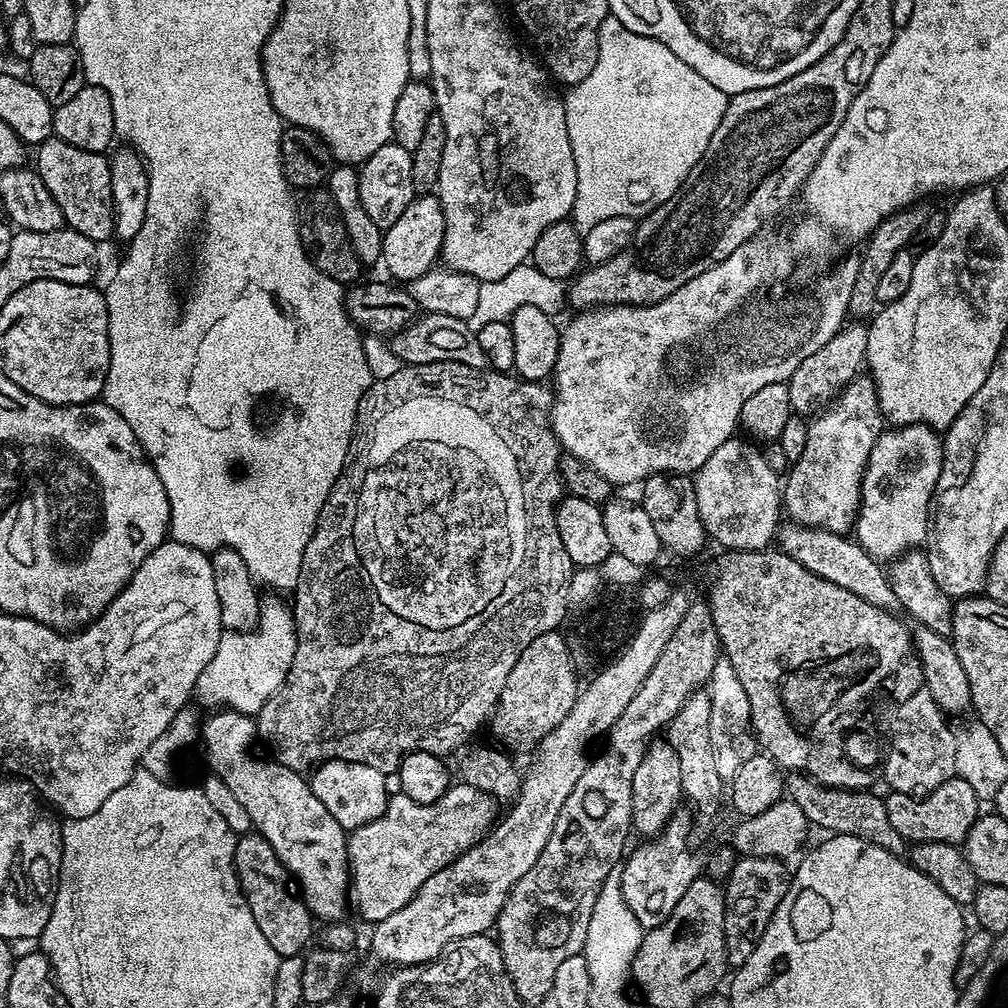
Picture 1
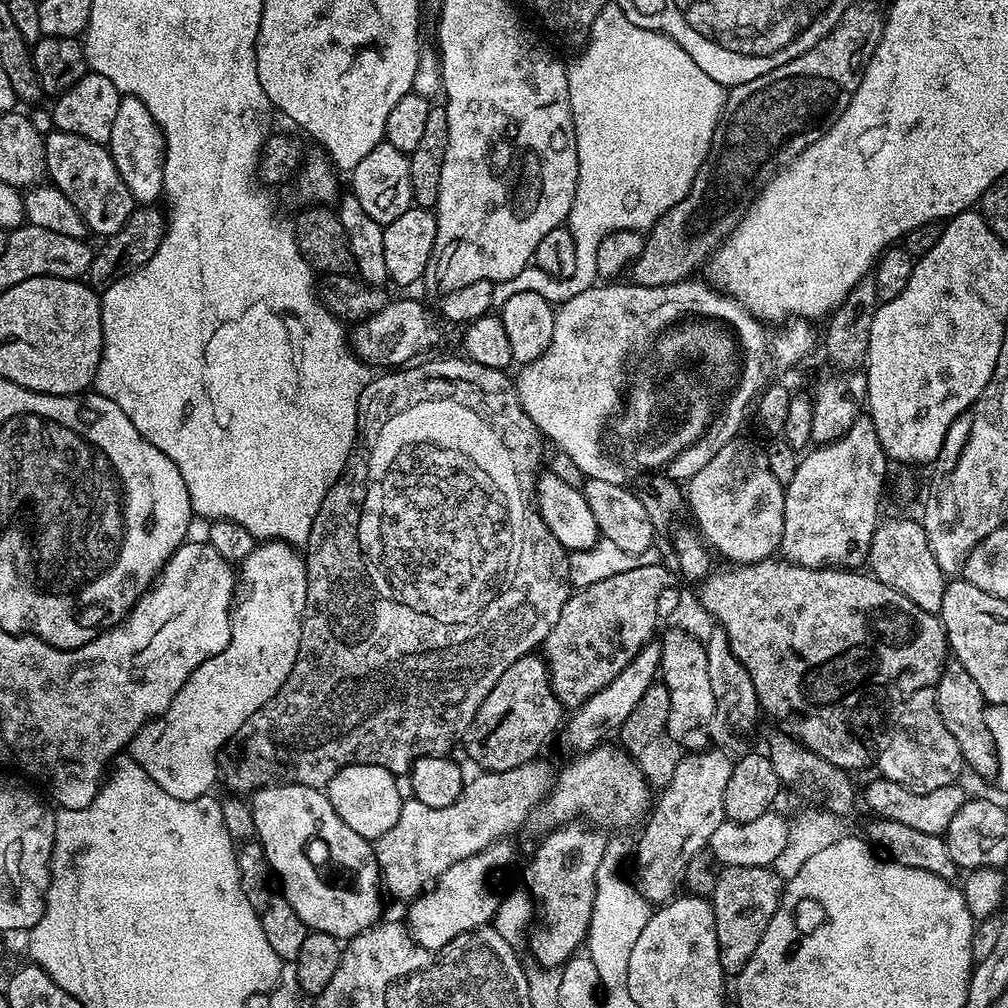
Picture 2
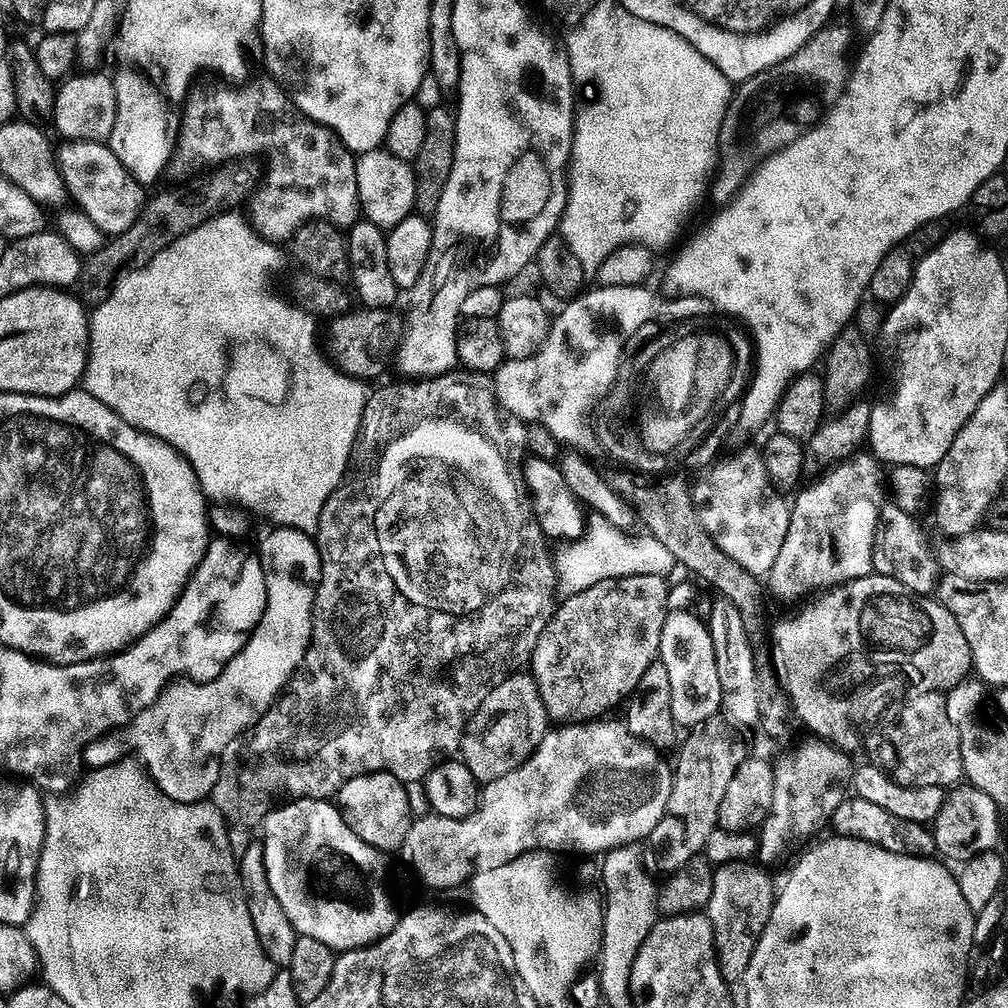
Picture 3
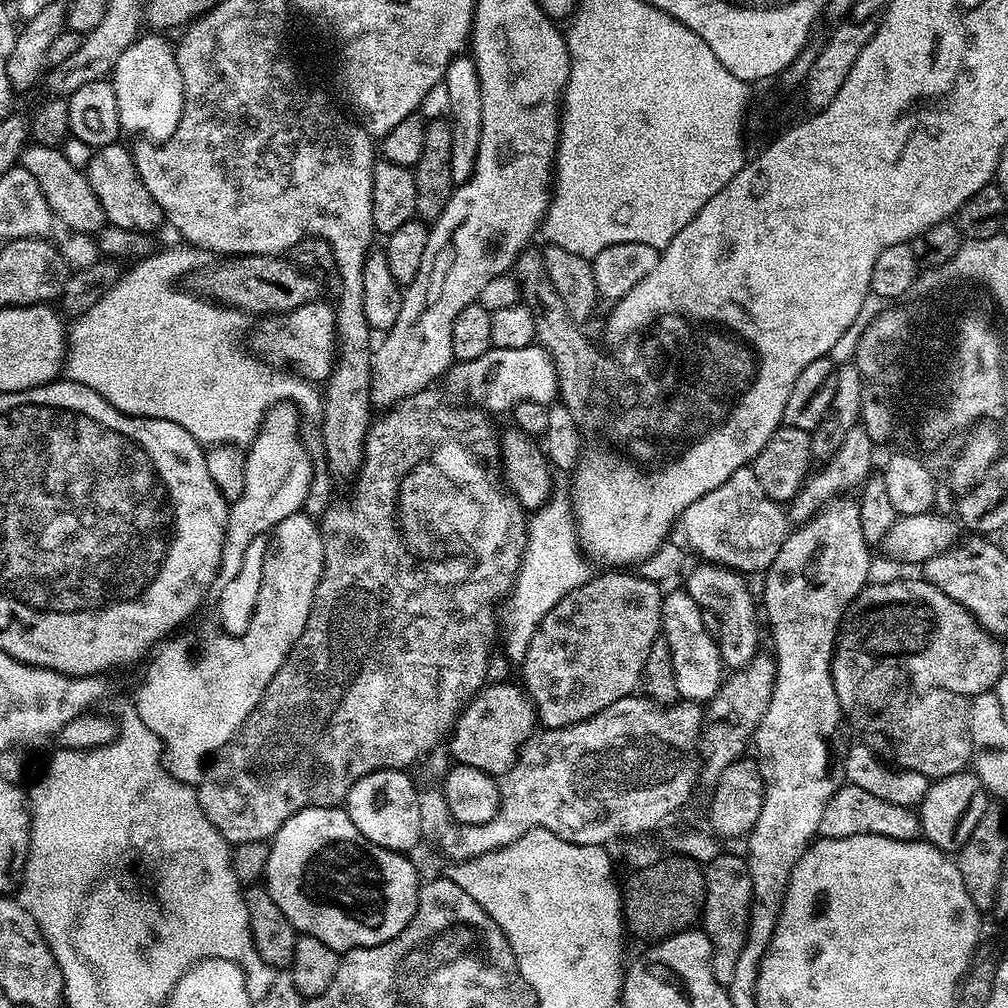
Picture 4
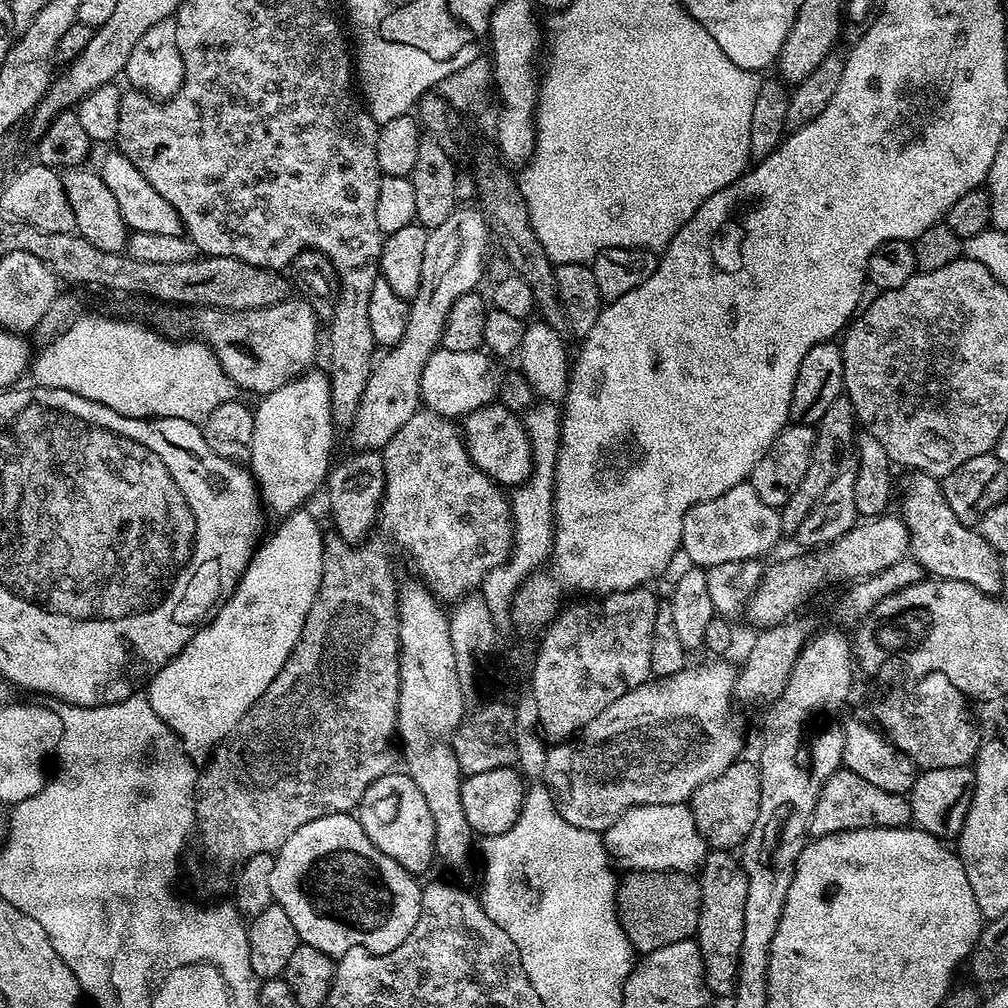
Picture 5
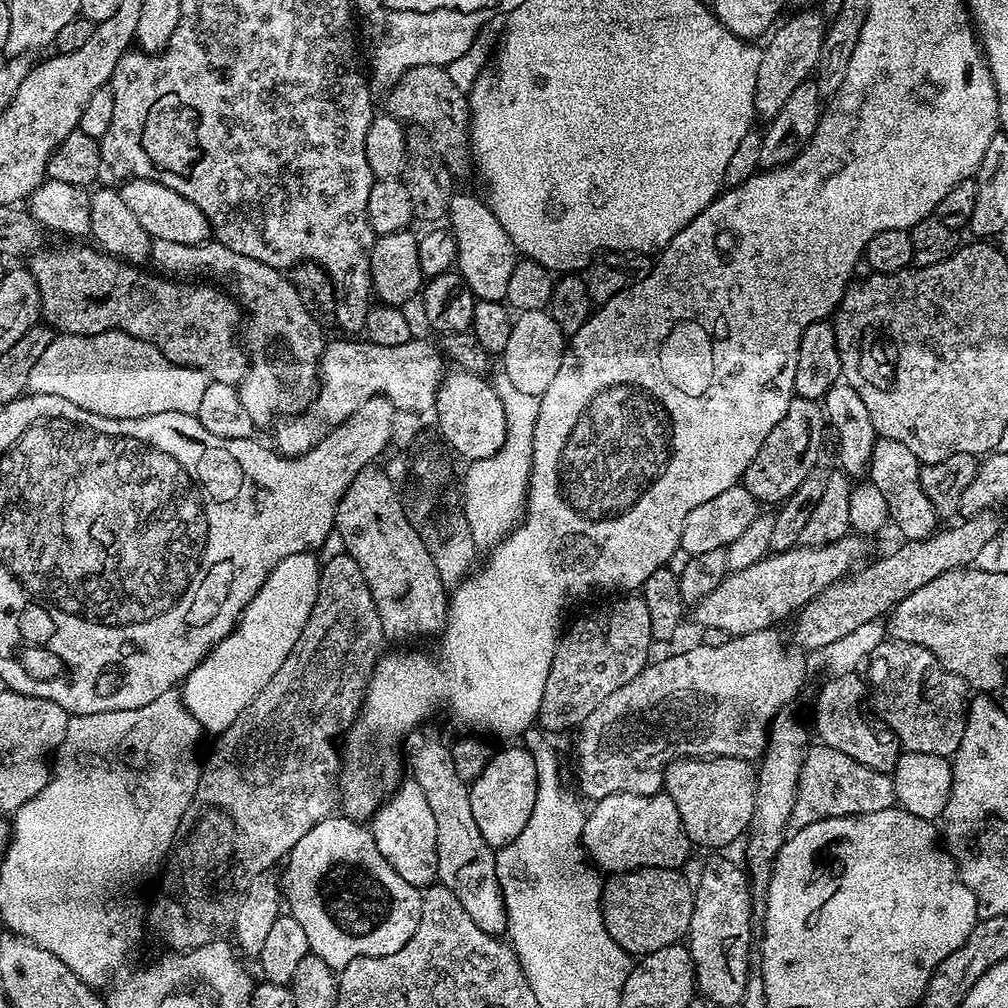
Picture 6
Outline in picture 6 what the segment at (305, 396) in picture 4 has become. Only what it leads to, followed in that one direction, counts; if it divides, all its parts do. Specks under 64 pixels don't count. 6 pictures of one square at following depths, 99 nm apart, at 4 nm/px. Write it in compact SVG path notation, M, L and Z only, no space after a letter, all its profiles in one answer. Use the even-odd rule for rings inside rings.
M103 332L97 336L57 335L46 346L46 354L38 358L34 370L30 370L28 392L38 394L54 394L58 398L66 398L66 402L74 402L82 406L82 410L90 410L90 414L98 414L106 418L133 420L150 414L166 414L181 412L194 414L198 406L202 406L202 396L210 383L198 368L183 368L180 364L171 364L153 344L142 342L124 332Z

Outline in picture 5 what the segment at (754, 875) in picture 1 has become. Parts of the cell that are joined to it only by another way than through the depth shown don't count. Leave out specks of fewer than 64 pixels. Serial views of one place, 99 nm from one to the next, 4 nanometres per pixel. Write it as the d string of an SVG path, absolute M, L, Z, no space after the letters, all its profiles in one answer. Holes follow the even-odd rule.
M731 851L707 853L698 871L701 908L694 935L704 963L704 983L713 997L731 997L736 989L738 958L742 950L742 918L746 914L746 874L744 866Z

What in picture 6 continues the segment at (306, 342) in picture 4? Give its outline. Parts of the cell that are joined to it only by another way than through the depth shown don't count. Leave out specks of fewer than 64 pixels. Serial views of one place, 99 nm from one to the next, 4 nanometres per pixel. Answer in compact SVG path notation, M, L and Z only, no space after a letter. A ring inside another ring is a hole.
M84 242L70 243L74 244L68 244L65 248L48 248L45 252L43 250L37 251L31 257L31 260L33 259L32 264L30 263L32 277L36 279L36 285L40 290L40 310L43 319L57 333L66 336L97 336L103 332L124 332L127 336L133 336L147 344L153 344L171 364L180 364L183 368L198 368L205 376L212 380L226 382L233 386L239 386L243 382L244 377L249 372L250 365L248 362L248 353L242 343L241 337L238 335L238 329L242 324L242 309L226 292L224 294L216 289L219 287L205 286L200 282L184 282L188 284L179 284L176 281L179 279L176 278L164 278L168 280L162 280L158 276L150 276L146 272L140 272L144 270L141 270L139 267L129 266L127 263L117 260L116 257L108 255L107 252L101 250L99 247L91 246L92 248L87 248Z

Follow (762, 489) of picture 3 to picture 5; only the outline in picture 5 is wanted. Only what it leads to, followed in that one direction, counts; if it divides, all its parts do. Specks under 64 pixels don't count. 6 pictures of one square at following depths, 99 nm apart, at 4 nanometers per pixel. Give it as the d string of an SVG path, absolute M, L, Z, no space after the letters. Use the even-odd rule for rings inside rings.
M750 482L730 486L726 494L696 504L684 515L680 546L690 554L690 562L698 568L722 566L722 562L738 562L764 558L782 537L780 513L758 498Z

